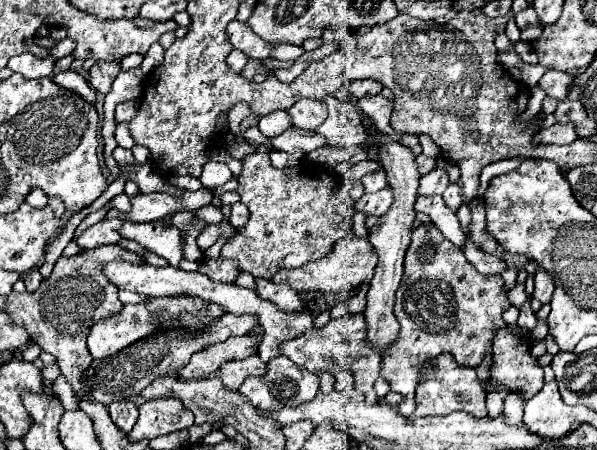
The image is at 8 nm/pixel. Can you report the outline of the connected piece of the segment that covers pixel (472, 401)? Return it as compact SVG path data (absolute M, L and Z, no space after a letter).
M448 354L436 358L438 372L432 376L424 376L416 388L416 410L412 416L446 416L454 412L456 408L472 408L472 416L484 418L488 414L486 410L486 392L482 390L482 384L476 376L476 370L462 368L456 364L456 360Z

